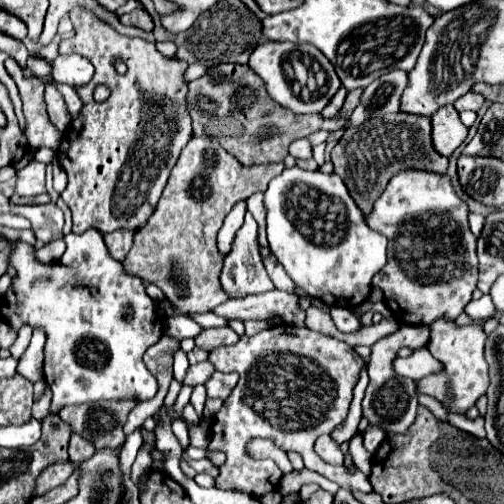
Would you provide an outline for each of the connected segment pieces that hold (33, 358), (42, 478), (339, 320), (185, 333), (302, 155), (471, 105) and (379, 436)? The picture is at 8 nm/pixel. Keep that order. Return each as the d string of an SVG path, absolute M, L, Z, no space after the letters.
M37 327L33 331L31 345L23 353L23 357L19 361L19 367L17 367L17 371L23 373L33 383L43 377L43 345L45 345L45 339L47 339L45 331L41 327Z
M69 461L59 463L59 465L49 465L47 469L43 469L41 475L35 481L35 497L47 493L49 489L55 489L55 487L63 485L69 479L69 475L73 473L73 469L75 467Z
M333 307L333 311L335 311L335 325L339 331L343 331L343 333L359 331L361 323L359 323L357 315L353 315L347 307Z
M172 316L166 319L164 334L169 335L178 340L184 338L195 338L203 328L195 321L186 316Z
M297 139L289 145L289 155L295 159L309 159L311 157L311 143L307 139Z
M469 91L469 93L465 93L463 97L459 97L453 105L455 105L455 109L457 109L457 111L463 111L463 109L477 111L477 109L483 105L483 101L485 101L485 99L483 99L483 95Z
M367 427L367 431L363 433L363 445L365 445L365 449L367 449L367 453L373 457L375 453L377 453L377 449L379 449L379 445L383 443L383 439L385 439L385 433L381 431L381 429L375 429L375 427Z

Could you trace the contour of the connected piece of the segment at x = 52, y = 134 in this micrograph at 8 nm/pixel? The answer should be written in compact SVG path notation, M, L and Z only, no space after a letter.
M15 59L5 61L5 67L13 81L19 87L19 95L23 101L23 113L25 113L25 133L31 147L49 147L59 149L61 133L51 125L43 101L43 83L35 77L25 77L23 69L17 65Z

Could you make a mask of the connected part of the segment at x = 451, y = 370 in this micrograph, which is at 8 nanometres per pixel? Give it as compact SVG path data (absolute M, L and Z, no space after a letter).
M439 317L439 321L431 323L431 335L427 349L444 365L443 371L429 375L417 383L420 393L433 395L441 403L449 403L455 411L465 413L475 401L487 391L487 363L483 359L485 333L481 325L463 325L459 327L451 319Z

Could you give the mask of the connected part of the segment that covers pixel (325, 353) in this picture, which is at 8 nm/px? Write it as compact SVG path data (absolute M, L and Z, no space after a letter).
M279 323L279 325L265 329L253 337L243 335L237 345L217 347L217 349L209 351L209 363L213 363L215 369L233 369L235 373L239 373L237 385L233 387L231 395L223 401L223 407L217 411L213 425L209 429L211 443L207 445L207 451L223 451L225 453L225 461L221 465L217 465L217 469L219 469L217 487L219 489L243 491L251 497L263 497L265 493L271 493L279 487L281 471L275 461L271 461L271 459L257 461L257 459L249 459L249 455L245 455L245 445L249 439L265 437L265 439L273 439L275 445L283 451L299 451L299 453L303 451L301 455L305 459L305 467L335 481L341 489L361 491L361 493L373 491L369 477L363 475L357 467L349 469L345 465L329 465L313 449L317 437L331 433L339 423L343 423L343 419L349 413L349 405L353 399L353 387L359 381L359 371L361 371L363 359L347 343L327 337L327 335L321 335L321 333L315 333L307 327L299 329L299 327L293 327L287 323Z

